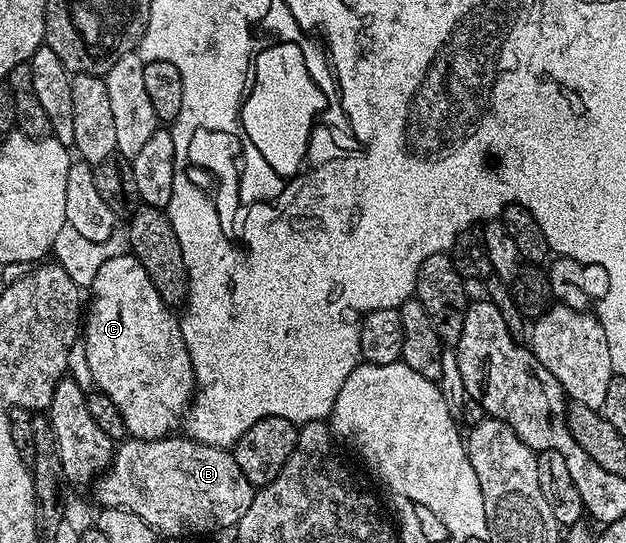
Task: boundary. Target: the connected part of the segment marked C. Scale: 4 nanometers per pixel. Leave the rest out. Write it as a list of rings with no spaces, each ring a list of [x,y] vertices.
[[[124,254],[111,257],[98,268],[91,285],[93,301],[88,301],[87,315],[83,320],[83,341],[87,361],[91,366],[96,391],[107,394],[123,414],[126,433],[135,440],[162,440],[183,417],[195,395],[191,354],[183,342],[180,319],[174,309],[159,298],[155,282],[143,270],[136,256]]]

